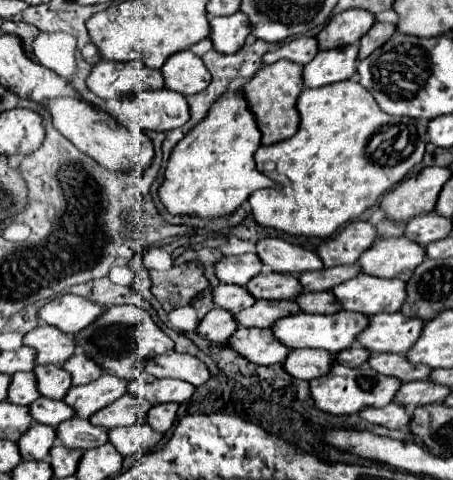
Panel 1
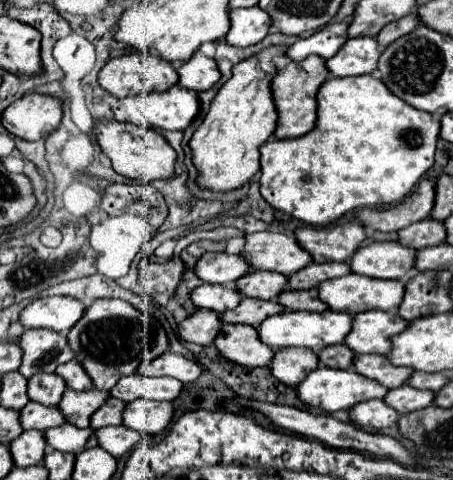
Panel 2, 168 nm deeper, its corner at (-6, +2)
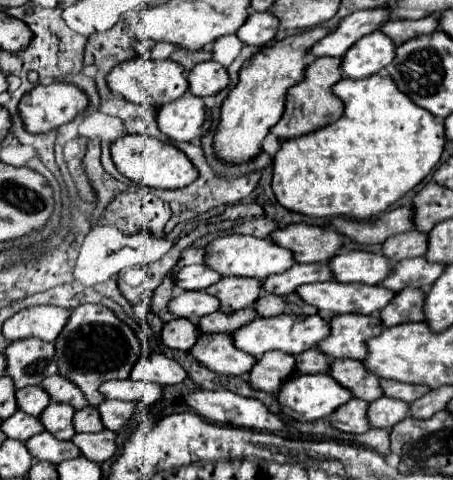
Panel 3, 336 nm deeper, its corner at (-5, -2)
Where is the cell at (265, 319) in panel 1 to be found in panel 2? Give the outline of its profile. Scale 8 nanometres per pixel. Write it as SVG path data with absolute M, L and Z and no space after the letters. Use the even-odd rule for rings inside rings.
M242 298L234 310L220 314L224 324L250 324L258 326L272 314L280 314L284 308L276 300L258 300L258 298Z

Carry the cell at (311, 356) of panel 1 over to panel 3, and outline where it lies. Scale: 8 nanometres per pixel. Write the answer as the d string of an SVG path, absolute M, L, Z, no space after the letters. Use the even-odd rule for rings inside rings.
M278 350L261 356L249 374L249 382L257 390L277 394L287 378L295 372L295 356Z

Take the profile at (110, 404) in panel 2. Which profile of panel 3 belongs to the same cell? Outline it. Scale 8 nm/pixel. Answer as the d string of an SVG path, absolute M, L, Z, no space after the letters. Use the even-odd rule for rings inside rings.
M87 406L83 410L77 410L75 430L77 432L101 432L101 430L105 430L97 406Z

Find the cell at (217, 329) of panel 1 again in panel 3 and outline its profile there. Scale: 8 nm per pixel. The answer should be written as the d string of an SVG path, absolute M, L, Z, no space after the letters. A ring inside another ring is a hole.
M175 318L163 326L163 344L175 350L191 350L199 338L199 328L187 318Z

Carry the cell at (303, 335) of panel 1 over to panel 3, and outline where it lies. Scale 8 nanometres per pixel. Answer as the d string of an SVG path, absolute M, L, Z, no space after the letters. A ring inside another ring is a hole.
M282 314L275 318L257 318L255 322L243 326L237 334L233 334L235 338L235 346L255 358L261 358L265 352L269 350L281 350L287 354L301 354L309 348L315 348L321 340L325 340L331 334L329 324L319 316L304 316L296 314Z

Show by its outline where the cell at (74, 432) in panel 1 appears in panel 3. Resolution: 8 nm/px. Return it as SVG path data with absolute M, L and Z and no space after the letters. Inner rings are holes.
M51 432L35 434L25 444L35 460L47 460L53 464L81 456L81 450L71 440L57 440Z

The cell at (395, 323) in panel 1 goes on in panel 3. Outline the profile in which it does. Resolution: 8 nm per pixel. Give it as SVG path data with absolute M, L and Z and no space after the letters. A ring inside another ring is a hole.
M335 316L331 322L331 336L319 344L319 348L329 356L329 358L355 358L355 360L365 360L367 358L367 340L379 336L385 326L377 316Z

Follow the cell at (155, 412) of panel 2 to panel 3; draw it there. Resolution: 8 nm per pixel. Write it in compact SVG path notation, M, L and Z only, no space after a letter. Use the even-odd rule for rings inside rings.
M105 400L99 404L99 414L107 430L119 432L131 418L135 418L139 404L137 402L119 402L119 400Z

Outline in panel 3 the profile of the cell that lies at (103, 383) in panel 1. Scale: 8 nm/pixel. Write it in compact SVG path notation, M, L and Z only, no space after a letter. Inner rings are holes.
M51 402L43 410L43 414L39 416L39 420L43 422L45 430L49 430L51 434L55 434L59 440L71 440L75 436L73 416L75 416L75 408L71 404Z

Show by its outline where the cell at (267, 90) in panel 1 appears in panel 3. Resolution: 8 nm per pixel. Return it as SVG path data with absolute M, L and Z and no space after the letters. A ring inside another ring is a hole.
M315 58L311 64L307 64L303 72L303 80L299 84L293 84L287 90L287 102L285 102L285 112L281 120L271 128L271 132L279 140L287 138L299 138L305 134L311 134L319 128L325 128L327 124L333 124L335 120L341 118L343 104L339 98L333 96L331 86L341 80L341 70L339 70L341 60L339 58Z

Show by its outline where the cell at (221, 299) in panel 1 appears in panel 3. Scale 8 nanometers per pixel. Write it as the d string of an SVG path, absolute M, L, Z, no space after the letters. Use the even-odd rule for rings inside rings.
M203 290L199 292L181 292L169 302L169 310L177 316L189 318L191 322L199 322L203 316L219 310L219 300Z

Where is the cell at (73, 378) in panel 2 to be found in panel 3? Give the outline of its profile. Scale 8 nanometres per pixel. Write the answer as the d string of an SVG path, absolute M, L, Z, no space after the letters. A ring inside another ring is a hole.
M61 374L49 376L47 380L43 380L41 386L49 392L51 400L55 400L55 402L67 402L67 404L73 404L77 410L81 410L81 408L85 408L85 406L89 404L87 398L83 396L83 392L81 392L75 384L71 384L71 380L63 378Z

